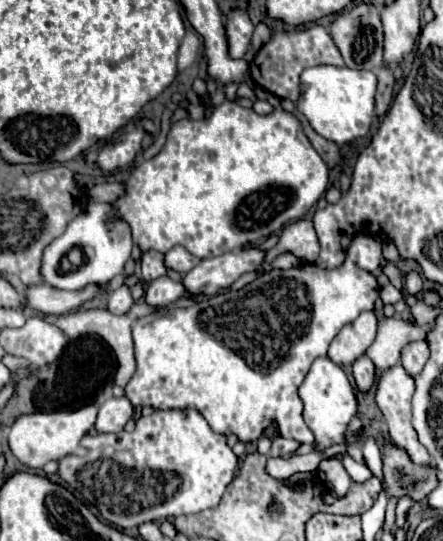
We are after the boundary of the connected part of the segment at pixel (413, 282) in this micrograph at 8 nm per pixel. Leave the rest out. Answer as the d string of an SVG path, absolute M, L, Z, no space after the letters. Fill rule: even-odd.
M408 273L404 285L406 285L406 291L408 291L410 295L418 295L418 293L424 289L424 287L422 287L422 279L420 279L418 273Z

